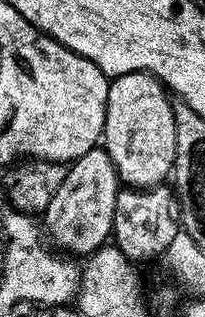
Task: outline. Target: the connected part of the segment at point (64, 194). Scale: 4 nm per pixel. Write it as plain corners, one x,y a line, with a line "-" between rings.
98,146
87,150
87,154
83,154
66,167
63,186
59,186
55,198
51,198
51,202
45,207
44,235
62,253
72,254
77,258
92,256
98,248
105,247
112,237
115,198
118,191
117,171
104,147

